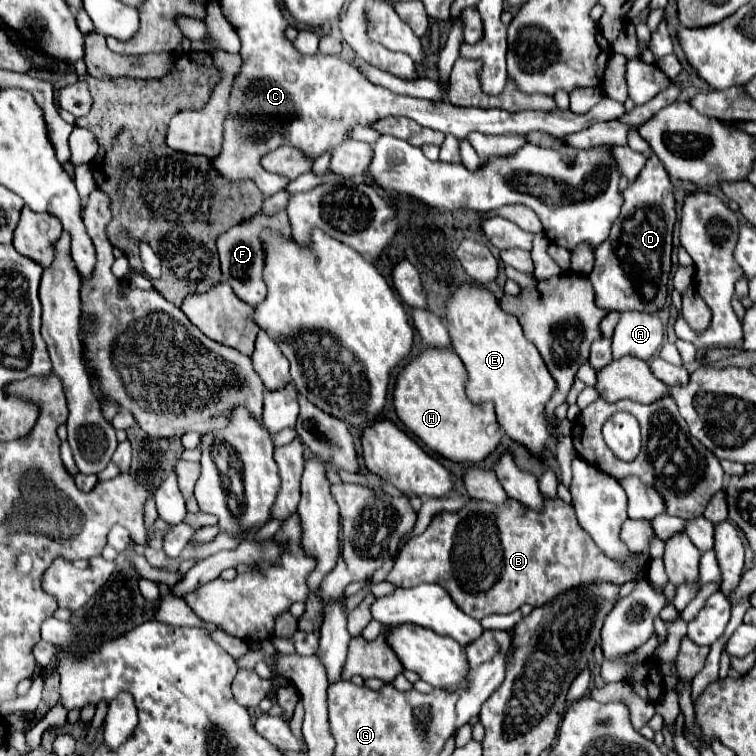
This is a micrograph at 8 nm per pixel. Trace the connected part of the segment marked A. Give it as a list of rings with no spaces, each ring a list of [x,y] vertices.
[[[623,312],[613,334],[613,358],[639,356],[649,360],[655,356],[663,340],[663,326],[659,316],[641,312]]]

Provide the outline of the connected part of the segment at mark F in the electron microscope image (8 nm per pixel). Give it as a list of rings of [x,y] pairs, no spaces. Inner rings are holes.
[[[279,210],[271,216],[267,214],[257,214],[251,220],[245,220],[237,226],[231,226],[225,234],[221,234],[217,238],[217,252],[219,252],[219,260],[221,260],[221,272],[223,272],[223,280],[229,282],[229,286],[233,288],[233,292],[247,304],[259,304],[265,300],[267,288],[263,282],[263,266],[265,266],[265,248],[261,242],[261,232],[263,230],[273,230],[279,232],[281,236],[291,240],[291,226],[289,226],[289,218],[285,214],[285,210]]]

